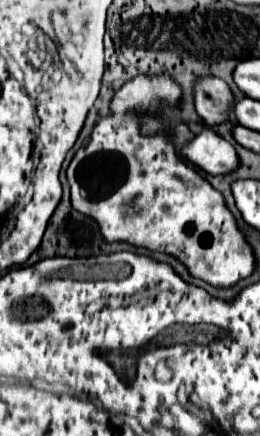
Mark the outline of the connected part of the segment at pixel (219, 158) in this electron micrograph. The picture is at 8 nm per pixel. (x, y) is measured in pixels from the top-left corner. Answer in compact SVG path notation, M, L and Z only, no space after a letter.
M209 127L183 147L183 155L209 175L227 175L241 165L235 147Z

